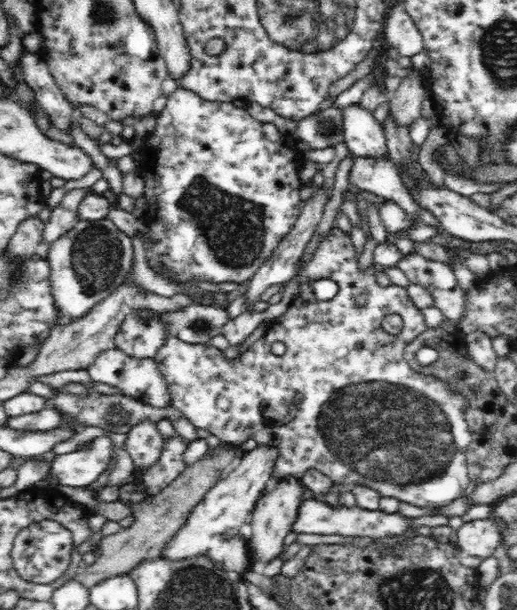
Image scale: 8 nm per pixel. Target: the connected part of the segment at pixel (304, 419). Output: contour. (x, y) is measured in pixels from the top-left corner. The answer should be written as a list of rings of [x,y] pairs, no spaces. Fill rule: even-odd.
[[[340,228],[329,230],[318,243],[314,254],[299,269],[295,271],[295,279],[299,282],[298,294],[293,298],[286,312],[272,320],[272,326],[267,326],[266,332],[260,339],[256,340],[245,352],[236,358],[228,359],[224,351],[211,344],[204,346],[204,343],[189,343],[180,340],[174,335],[168,334],[162,344],[156,348],[154,359],[160,375],[164,375],[168,383],[169,392],[172,398],[171,406],[176,408],[185,418],[196,428],[206,429],[214,436],[217,436],[222,444],[232,444],[240,446],[242,443],[253,438],[258,444],[277,444],[280,457],[274,465],[274,479],[288,477],[302,478],[306,470],[316,468],[316,470],[326,474],[332,482],[344,486],[346,489],[354,485],[366,485],[373,488],[382,496],[393,496],[402,502],[414,504],[414,506],[428,507],[431,509],[448,506],[450,502],[463,496],[464,490],[469,483],[469,474],[466,461],[466,450],[473,442],[472,432],[468,430],[466,418],[464,418],[464,404],[466,400],[454,398],[454,394],[447,389],[442,382],[438,382],[435,377],[426,377],[416,372],[405,359],[405,346],[409,345],[419,334],[430,330],[424,323],[424,315],[408,296],[407,290],[402,286],[390,283],[378,286],[376,282],[376,270],[372,265],[368,270],[358,268],[358,254],[356,248],[350,240],[348,234],[344,234]],[[314,279],[330,279],[334,282],[337,290],[330,300],[318,300],[310,288],[310,283]],[[388,314],[398,314],[403,320],[403,328],[397,335],[389,334],[382,329],[382,320]],[[272,342],[283,342],[286,351],[281,356],[272,353]]]

